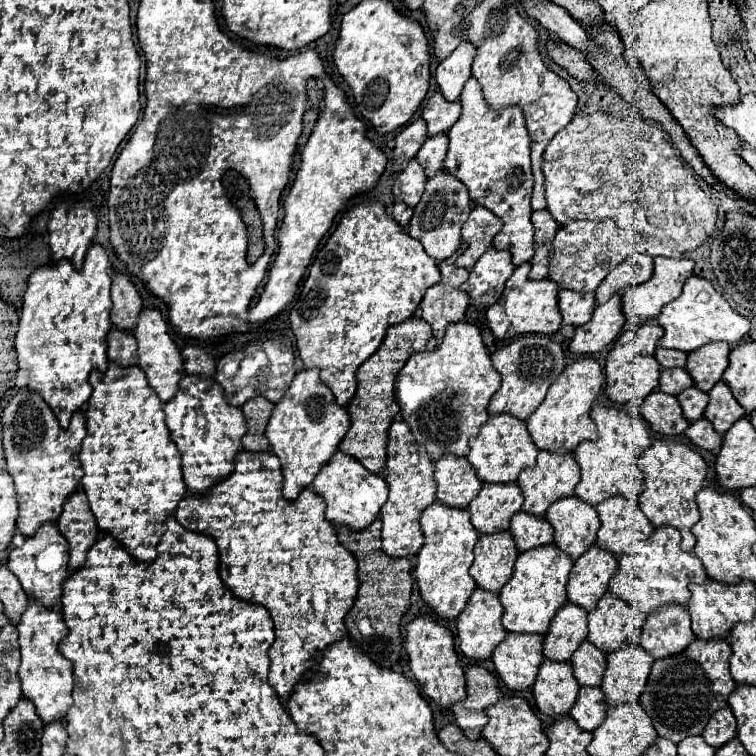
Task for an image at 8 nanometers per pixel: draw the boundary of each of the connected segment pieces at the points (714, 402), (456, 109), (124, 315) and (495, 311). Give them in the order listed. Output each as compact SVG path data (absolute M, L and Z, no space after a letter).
M718 381L710 389L708 395L710 395L710 403L704 411L704 417L708 417L708 421L712 421L712 425L714 425L714 429L724 435L746 413L742 409L742 405L734 399L732 391L728 389L728 385L724 381Z
M436 91L428 99L428 103L422 111L422 117L428 123L428 135L448 131L458 121L460 113L462 113L460 101L448 101L440 91Z
M114 271L112 275L112 303L114 303L110 313L112 325L132 331L142 309L142 297L138 295L136 285L130 281L126 273Z
M522 263L514 269L512 277L506 281L502 297L488 307L486 319L492 333L498 339L508 339L524 333L542 333L550 335L556 333L562 325L562 317L558 311L558 285L552 279L530 279L530 263Z

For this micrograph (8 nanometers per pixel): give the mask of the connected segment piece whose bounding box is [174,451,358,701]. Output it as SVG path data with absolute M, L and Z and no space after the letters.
M240 451L236 457L234 473L212 485L208 493L188 493L180 501L174 517L186 529L202 531L216 541L220 553L220 577L236 597L260 603L270 611L276 641L268 649L268 683L286 701L300 675L304 675L314 663L320 661L322 655L318 653L322 653L326 645L336 643L348 635L344 617L350 611L358 591L356 559L336 539L332 523L326 521L322 497L306 487L294 501L286 499L282 495L282 471L278 457L270 451Z

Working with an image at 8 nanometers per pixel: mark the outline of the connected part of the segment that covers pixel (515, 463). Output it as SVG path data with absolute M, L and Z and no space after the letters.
M498 413L490 415L488 421L482 425L478 435L470 441L470 453L468 461L476 469L478 477L486 483L510 483L518 479L518 473L524 467L534 465L538 455L538 447L532 441L532 435L526 427L526 421L512 417L510 413Z

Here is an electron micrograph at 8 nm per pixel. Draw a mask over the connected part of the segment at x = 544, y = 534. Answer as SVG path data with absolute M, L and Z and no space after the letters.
M518 511L512 515L510 531L516 541L518 551L526 551L538 545L552 543L552 537L554 537L554 529L544 517L530 515L526 511Z

